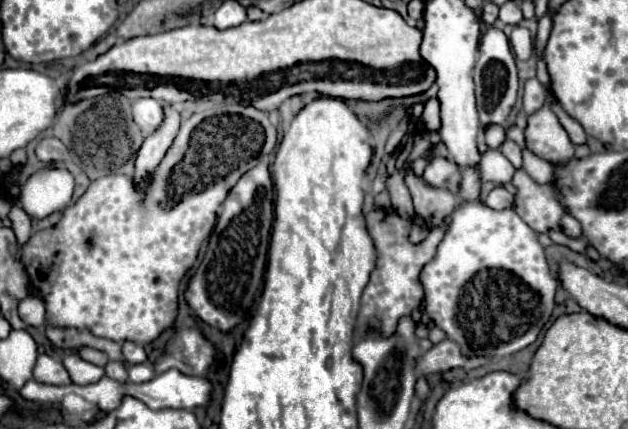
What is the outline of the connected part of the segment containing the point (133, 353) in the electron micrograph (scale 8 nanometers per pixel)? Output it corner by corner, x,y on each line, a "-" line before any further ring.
122,342
122,354
126,358
126,364
140,364
148,360
148,354
144,352
144,348
134,342

